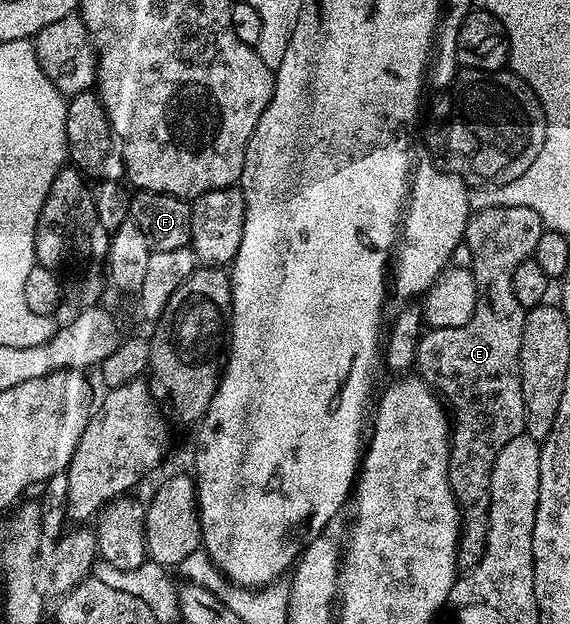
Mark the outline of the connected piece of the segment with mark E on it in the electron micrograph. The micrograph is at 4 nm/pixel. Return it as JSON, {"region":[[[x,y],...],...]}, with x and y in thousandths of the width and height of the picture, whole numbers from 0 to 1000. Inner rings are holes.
{"region":[[[854,332],[835,337],[816,365],[814,391],[823,393],[830,410],[826,429],[839,457],[839,486],[823,516],[809,524],[754,526],[728,546],[728,591],[737,604],[760,622],[791,657],[791,705],[788,710],[788,772],[791,787],[809,817],[809,862],[802,867],[804,913],[832,912],[847,896],[854,877],[858,843],[858,788],[861,755],[868,736],[896,704],[921,694],[921,647],[914,619],[914,551],[923,495],[904,479],[904,434],[919,418],[933,413],[946,389],[953,362],[946,345],[932,332]]]}

